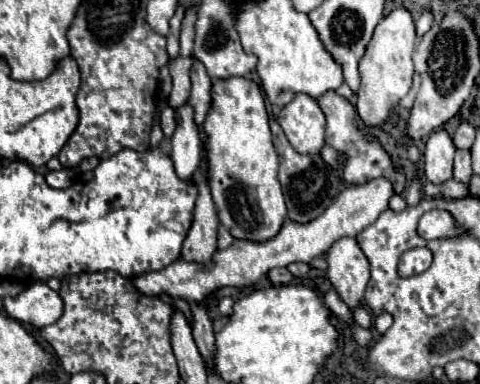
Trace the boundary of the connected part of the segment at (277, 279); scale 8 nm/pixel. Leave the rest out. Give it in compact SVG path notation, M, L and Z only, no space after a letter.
M271 268L267 272L267 278L273 282L273 284L289 284L293 280L293 276L289 274L287 268Z

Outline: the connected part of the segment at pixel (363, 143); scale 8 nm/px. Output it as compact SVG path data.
M333 90L323 94L317 102L319 102L319 106L321 106L321 110L323 110L325 118L327 118L325 142L347 156L345 166L343 166L343 178L349 184L365 184L365 182L369 182L373 178L387 178L393 184L395 194L403 194L403 190L405 190L405 174L403 174L403 170L393 162L393 158L389 158L389 154L383 150L383 146L379 144L377 138L371 138L369 134L365 134L357 126L355 106L347 98L341 98Z

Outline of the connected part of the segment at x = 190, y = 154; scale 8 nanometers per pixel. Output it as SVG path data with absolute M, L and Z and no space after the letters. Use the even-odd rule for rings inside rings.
M189 102L175 108L177 128L171 136L171 160L175 162L177 176L183 180L189 180L201 164L201 138L193 116L193 106Z

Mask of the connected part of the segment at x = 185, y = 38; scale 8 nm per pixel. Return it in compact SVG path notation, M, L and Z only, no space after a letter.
M189 8L185 12L183 24L181 24L181 56L193 54L193 36L195 36L195 20L197 20L197 8Z

